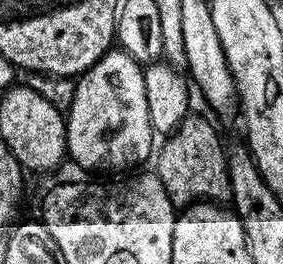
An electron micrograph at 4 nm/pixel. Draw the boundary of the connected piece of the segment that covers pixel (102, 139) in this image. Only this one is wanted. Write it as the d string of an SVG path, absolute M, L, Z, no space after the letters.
M109 49L94 67L81 75L77 81L72 104L66 112L65 136L67 155L84 168L92 168L106 162L108 167L122 170L125 169L122 168L124 166L130 166L129 168L140 166L143 165L140 163L151 159L154 152L154 144L152 148L154 133L146 103L144 71L143 67L124 49Z

